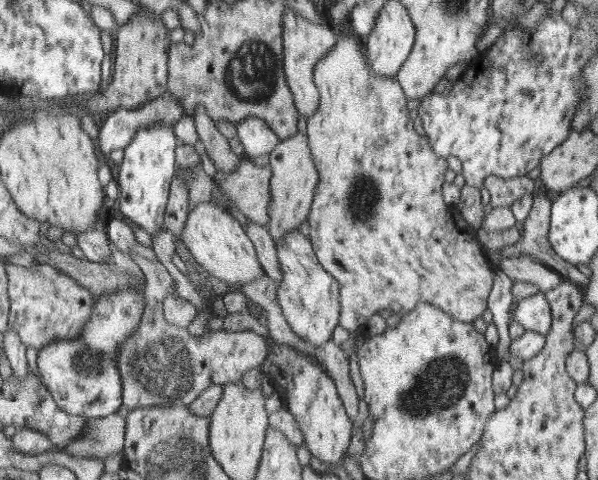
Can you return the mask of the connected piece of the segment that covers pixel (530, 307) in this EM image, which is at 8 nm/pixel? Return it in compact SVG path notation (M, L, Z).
M540 291L518 300L512 318L521 323L526 330L547 336L552 324L552 312L544 293Z

